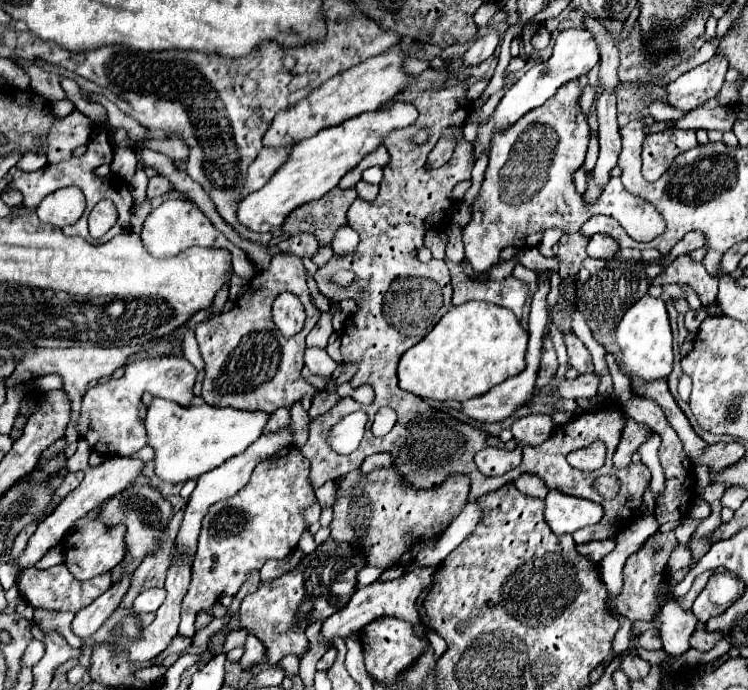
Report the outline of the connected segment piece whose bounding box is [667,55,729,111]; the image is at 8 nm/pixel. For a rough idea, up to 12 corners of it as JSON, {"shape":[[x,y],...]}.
{"shape":[[729,61],[707,63],[667,85],[667,101],[691,111],[715,97],[725,83]]}

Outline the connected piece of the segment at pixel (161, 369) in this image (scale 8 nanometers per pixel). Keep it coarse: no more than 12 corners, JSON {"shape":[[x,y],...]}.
{"shape":[[185,357],[129,363],[85,393],[79,437],[103,457],[147,445],[143,393],[189,405]]}

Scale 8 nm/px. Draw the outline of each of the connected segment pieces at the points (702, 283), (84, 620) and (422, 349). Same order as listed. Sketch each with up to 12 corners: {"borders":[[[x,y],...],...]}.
{"borders":[[[677,257],[653,285],[681,283],[697,291],[703,305],[717,297],[717,279],[703,263]],[[123,575],[89,607],[75,613],[71,631],[89,641],[119,607],[131,575]],[[487,301],[403,353],[399,387],[467,401],[523,371],[529,333]]]}

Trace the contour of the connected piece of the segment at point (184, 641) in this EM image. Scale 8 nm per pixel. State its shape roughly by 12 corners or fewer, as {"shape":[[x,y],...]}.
{"shape":[[177,635],[169,649],[155,657],[161,663],[165,657],[173,653],[183,653],[191,639]]}

